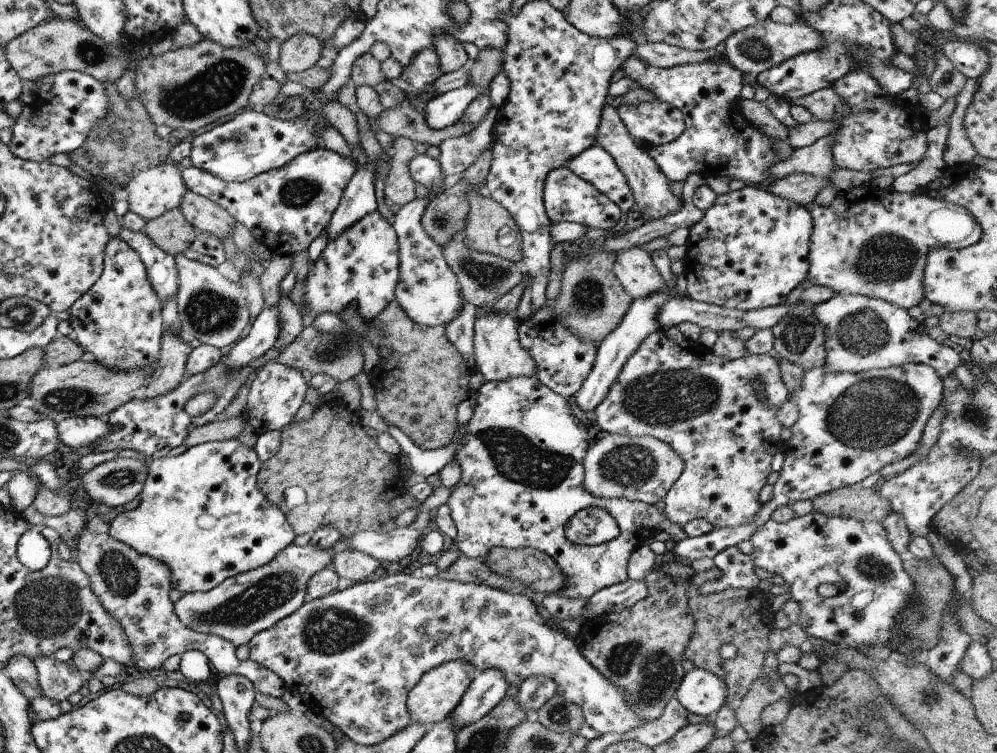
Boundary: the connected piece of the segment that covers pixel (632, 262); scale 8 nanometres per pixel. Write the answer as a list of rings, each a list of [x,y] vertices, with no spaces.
[[[641,247],[616,252],[612,269],[617,282],[632,300],[645,298],[653,292],[669,294],[665,280],[653,266],[649,254]]]

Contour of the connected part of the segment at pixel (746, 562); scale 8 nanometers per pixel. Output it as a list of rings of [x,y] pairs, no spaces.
[[[729,546],[713,556],[713,564],[721,571],[718,580],[707,581],[700,588],[704,593],[714,593],[736,588],[748,592],[757,587],[758,578],[753,573],[752,558],[737,550],[735,546]]]

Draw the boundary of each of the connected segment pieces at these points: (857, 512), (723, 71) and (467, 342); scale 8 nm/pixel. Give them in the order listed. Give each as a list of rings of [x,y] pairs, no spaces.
[[[859,484],[843,487],[825,494],[816,496],[811,500],[813,511],[825,516],[847,517],[856,521],[880,522],[887,516],[887,512],[892,510],[887,500],[881,498],[871,487],[862,488]]]
[[[632,54],[621,64],[623,74],[637,84],[643,90],[649,90],[657,100],[667,102],[669,106],[677,108],[683,116],[683,132],[680,136],[663,146],[652,146],[646,148],[648,155],[653,159],[657,168],[670,182],[683,182],[689,174],[700,174],[703,176],[727,178],[730,180],[741,180],[743,184],[764,185],[769,181],[769,168],[777,162],[777,156],[771,148],[773,139],[761,134],[753,127],[741,113],[735,101],[739,100],[742,85],[740,70],[733,68],[729,63],[712,62],[705,60],[699,64],[681,64],[667,68],[657,68],[643,64],[643,60],[637,60]]]
[[[463,302],[463,308],[459,312],[459,316],[455,316],[453,320],[449,320],[444,325],[444,334],[447,340],[455,346],[463,362],[467,367],[474,364],[473,356],[473,322],[476,309],[467,302]]]

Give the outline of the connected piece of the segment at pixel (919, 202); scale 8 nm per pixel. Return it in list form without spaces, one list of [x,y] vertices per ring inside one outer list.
[[[866,187],[837,192],[829,206],[817,206],[815,202],[809,202],[803,208],[811,214],[813,221],[806,276],[810,285],[827,286],[839,294],[881,299],[903,310],[918,305],[923,300],[923,269],[929,248],[966,248],[976,244],[981,236],[980,226],[966,208],[921,192],[895,192],[893,189],[875,191]]]

